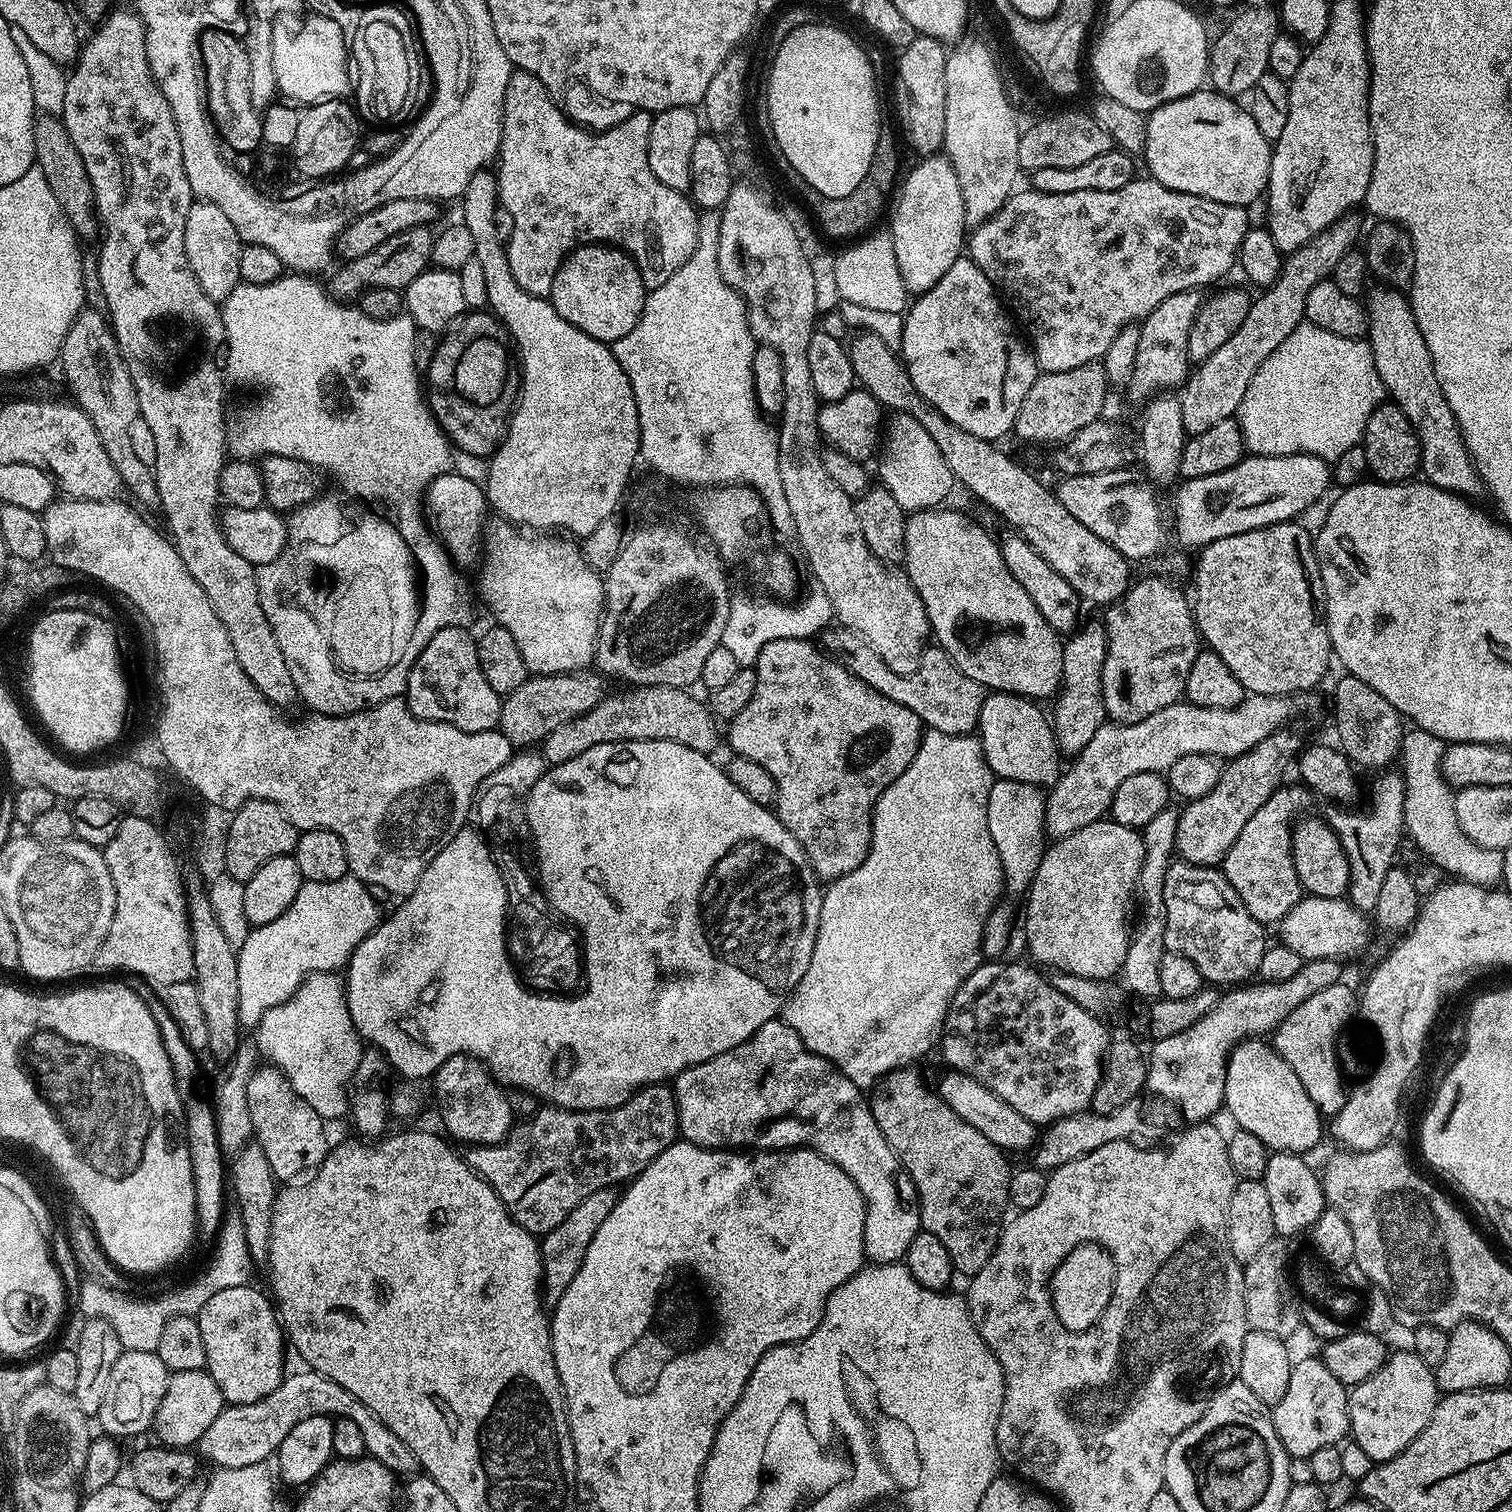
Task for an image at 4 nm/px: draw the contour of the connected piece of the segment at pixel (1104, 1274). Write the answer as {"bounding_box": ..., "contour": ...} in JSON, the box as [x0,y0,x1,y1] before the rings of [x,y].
{"bounding_box":[1050,1244,1116,1332],"contour":[[[1098,1244],[1076,1247],[1064,1257],[1052,1275],[1050,1291],[1059,1321],[1072,1332],[1085,1332],[1092,1328],[1108,1308],[1115,1286],[1116,1261],[1112,1253]]]}

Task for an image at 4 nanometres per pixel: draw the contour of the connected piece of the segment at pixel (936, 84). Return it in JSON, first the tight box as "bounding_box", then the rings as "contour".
{"bounding_box":[896,35,948,157],"contour":[[[917,35],[910,46],[900,53],[900,61],[896,64],[896,112],[900,115],[900,124],[904,127],[904,136],[914,151],[920,152],[921,157],[935,156],[944,147],[944,131],[946,130],[946,62],[948,52],[941,41],[932,36]]]}

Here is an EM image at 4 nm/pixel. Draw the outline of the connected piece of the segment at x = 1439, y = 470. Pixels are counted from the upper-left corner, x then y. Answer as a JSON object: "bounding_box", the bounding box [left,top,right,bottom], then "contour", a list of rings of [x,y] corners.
{"bounding_box":[1366,286,1485,498],"contour":[[[1376,286],[1370,292],[1366,299],[1366,341],[1372,347],[1369,348],[1370,354],[1374,358],[1378,378],[1382,378],[1384,383],[1385,393],[1391,403],[1397,404],[1402,414],[1406,414],[1416,432],[1420,443],[1419,471],[1422,476],[1424,472],[1423,479],[1461,498],[1485,495],[1484,481],[1468,455],[1468,447],[1450,410],[1450,402],[1446,402],[1442,386],[1438,386],[1438,374],[1434,374],[1430,350],[1426,346],[1426,338],[1422,338],[1422,330],[1414,318],[1411,303],[1403,295],[1385,286]]]}

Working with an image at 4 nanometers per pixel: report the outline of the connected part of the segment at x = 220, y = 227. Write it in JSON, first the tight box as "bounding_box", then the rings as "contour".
{"bounding_box":[184,200,242,302],"contour":[[[196,200],[190,206],[188,217],[186,218],[186,238],[184,239],[184,245],[186,246],[186,258],[190,262],[190,270],[194,270],[194,274],[198,278],[202,290],[210,299],[222,302],[240,285],[242,281],[240,279],[240,271],[238,270],[238,260],[240,258],[242,241],[238,230],[234,226],[234,222],[230,222],[230,218],[226,216],[225,211],[221,207],[216,206],[214,202],[210,200]]]}

